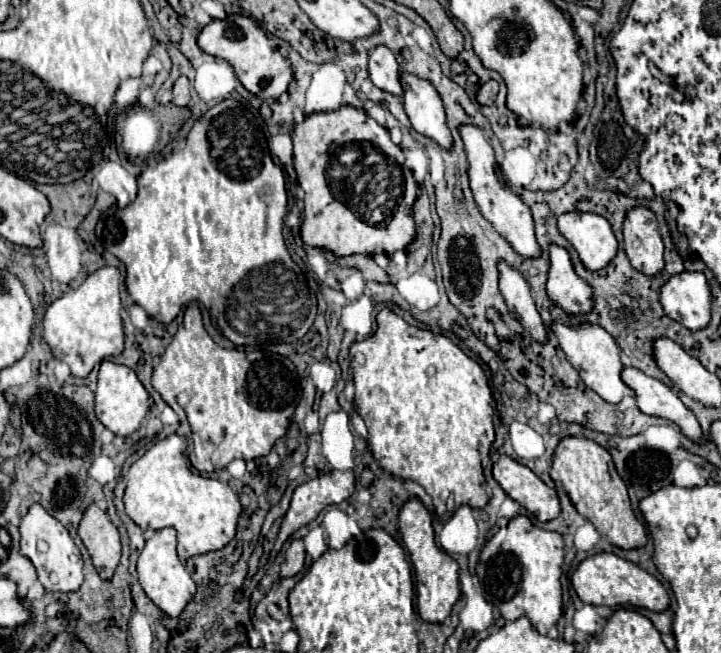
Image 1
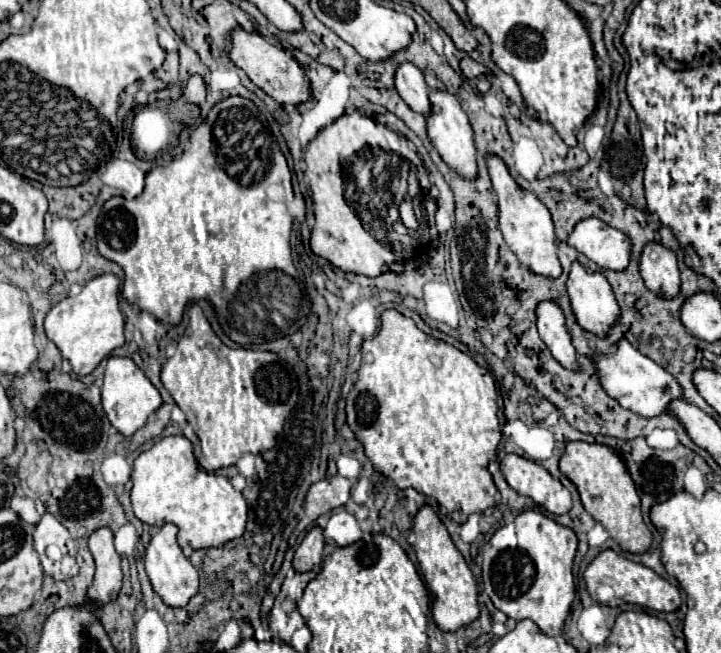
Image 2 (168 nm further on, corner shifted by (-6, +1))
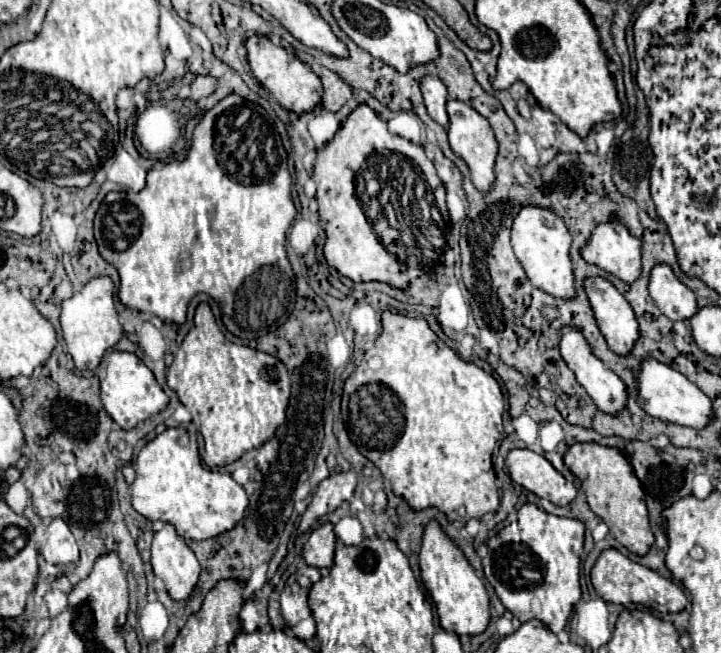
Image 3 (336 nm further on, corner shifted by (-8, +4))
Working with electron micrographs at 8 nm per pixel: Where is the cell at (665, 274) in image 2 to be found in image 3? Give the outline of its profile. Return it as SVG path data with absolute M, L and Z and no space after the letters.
M656 264L650 272L650 296L670 320L688 320L696 312L694 292L684 286L668 264Z

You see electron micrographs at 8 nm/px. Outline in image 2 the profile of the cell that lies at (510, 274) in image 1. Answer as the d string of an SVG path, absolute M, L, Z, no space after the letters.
M542 301L536 307L536 325L542 341L550 349L552 357L566 369L578 371L576 349L566 327L564 313L554 301Z

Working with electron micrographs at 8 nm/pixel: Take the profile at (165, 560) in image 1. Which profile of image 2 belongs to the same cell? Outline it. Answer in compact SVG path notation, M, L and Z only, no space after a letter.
M166 523L160 531L156 531L146 547L144 565L152 581L152 587L162 597L162 601L170 607L186 607L188 601L198 593L198 571L194 569L190 559L184 557L180 545L176 543L176 533L178 527L172 523Z

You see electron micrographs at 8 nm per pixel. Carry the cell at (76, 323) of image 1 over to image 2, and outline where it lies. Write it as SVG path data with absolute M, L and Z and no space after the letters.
M116 275L94 277L84 285L80 295L66 297L46 315L46 335L62 351L62 357L70 361L76 375L92 373L106 355L124 345L124 315L118 307L118 285L120 279Z

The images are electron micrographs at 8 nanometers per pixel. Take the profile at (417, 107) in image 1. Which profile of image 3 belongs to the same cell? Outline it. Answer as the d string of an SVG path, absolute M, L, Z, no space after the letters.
M448 100L446 102L446 112L448 112L448 126L446 126L446 134L448 134L448 144L452 148L452 152L456 156L460 156L466 166L470 168L470 178L472 184L480 190L486 192L490 188L490 184L494 182L494 160L496 160L496 152L498 152L498 142L494 140L494 132L488 124L486 118L482 118L470 104L460 102L460 100Z

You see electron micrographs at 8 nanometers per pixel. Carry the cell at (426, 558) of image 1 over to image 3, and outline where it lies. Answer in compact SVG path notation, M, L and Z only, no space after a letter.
M430 520L424 526L422 548L420 548L420 576L426 592L430 594L440 626L444 630L452 630L458 636L474 636L486 630L490 620L490 598L482 584L482 580L474 574L474 568L466 560L464 552L446 536L436 520Z

